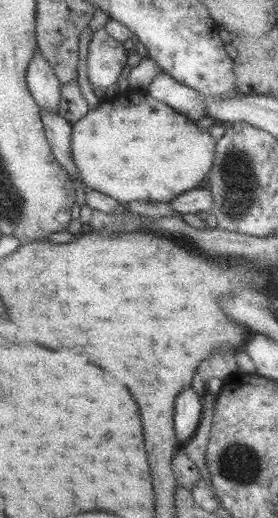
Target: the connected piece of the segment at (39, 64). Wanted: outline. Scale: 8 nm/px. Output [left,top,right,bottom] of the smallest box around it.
[25,47,60,112]

